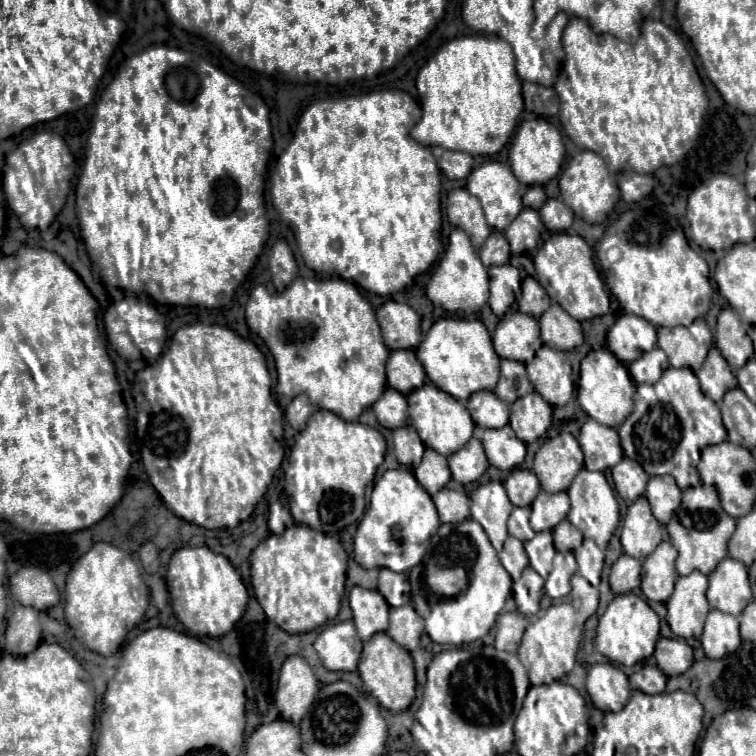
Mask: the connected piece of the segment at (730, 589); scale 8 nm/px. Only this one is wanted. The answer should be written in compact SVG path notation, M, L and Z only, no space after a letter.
M732 557L718 563L718 567L708 575L708 583L706 597L712 609L740 615L740 611L744 611L744 607L752 601L746 567Z

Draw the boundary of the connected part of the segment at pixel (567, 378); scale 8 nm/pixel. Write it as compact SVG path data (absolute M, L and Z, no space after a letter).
M542 345L536 357L526 365L534 389L552 405L566 405L574 395L572 367L560 349Z

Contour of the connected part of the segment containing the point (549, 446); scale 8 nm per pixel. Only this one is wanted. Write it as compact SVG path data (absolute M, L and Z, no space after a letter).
M560 433L538 449L532 471L536 473L544 491L566 491L584 467L582 449L570 433Z

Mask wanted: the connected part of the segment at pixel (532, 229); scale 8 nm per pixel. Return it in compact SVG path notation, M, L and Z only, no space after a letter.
M522 209L520 215L504 231L506 239L512 247L512 255L532 253L538 247L542 227L544 225L542 225L542 219L536 209Z

